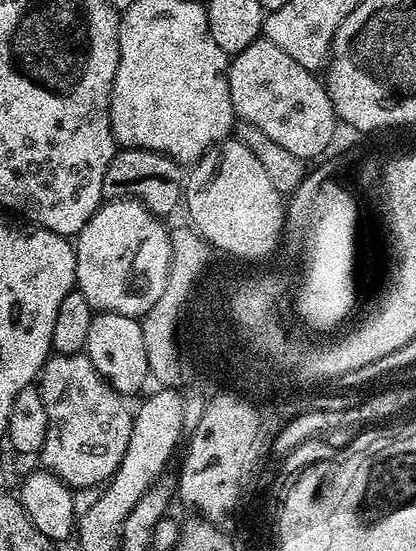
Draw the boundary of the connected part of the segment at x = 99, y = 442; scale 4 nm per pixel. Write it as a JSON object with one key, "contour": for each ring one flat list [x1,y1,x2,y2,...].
{"contour":[[86,352,55,353,48,357,47,362,43,365,43,369,37,378,37,388,41,395,41,399,45,399,45,415,49,415,49,431,45,431,45,443,43,444,43,449,37,455,38,460,43,460,40,461,42,468,47,469,53,475,60,477,67,486,75,491,95,489,96,487,109,482,116,471,118,471,119,464,122,463,126,449,129,447,133,409,132,406,127,406,128,398,124,396,124,394,117,392,114,387,112,387,112,385,106,381,102,375,100,375,97,371,97,367,93,367,93,363,87,357]]}

